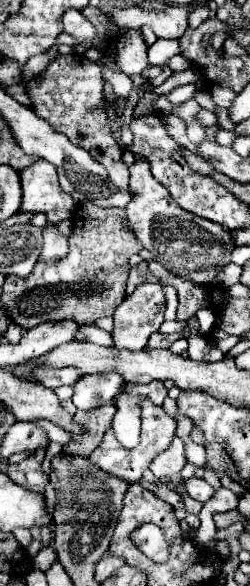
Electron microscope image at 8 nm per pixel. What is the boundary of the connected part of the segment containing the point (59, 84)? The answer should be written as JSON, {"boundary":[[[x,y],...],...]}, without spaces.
{"boundary":[[[69,54],[57,56],[43,74],[43,80],[29,80],[27,94],[33,100],[31,110],[39,114],[49,126],[57,132],[63,132],[75,146],[85,148],[97,162],[101,162],[107,172],[109,180],[117,188],[127,188],[129,182],[129,168],[123,162],[121,144],[113,138],[109,116],[105,110],[105,96],[103,96],[103,74],[99,64],[89,60],[83,54]]]}

